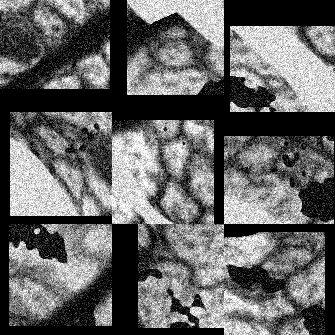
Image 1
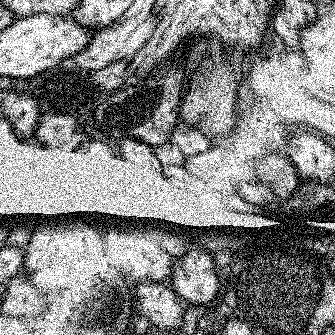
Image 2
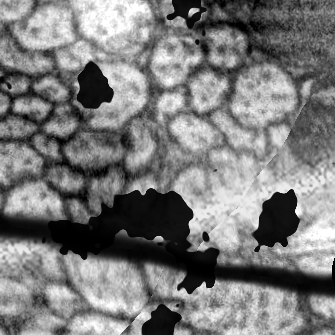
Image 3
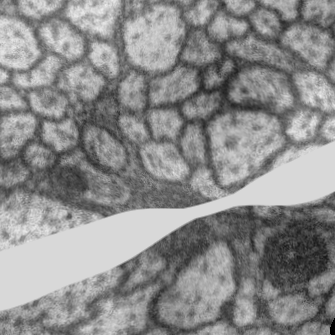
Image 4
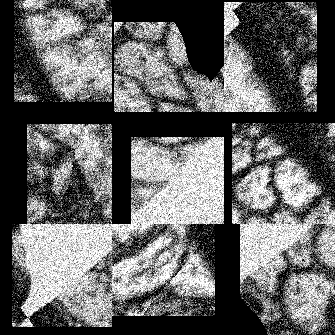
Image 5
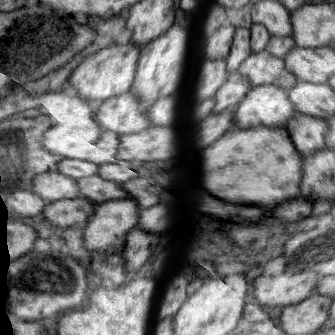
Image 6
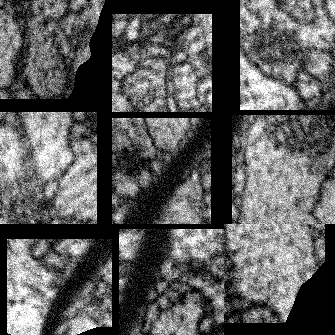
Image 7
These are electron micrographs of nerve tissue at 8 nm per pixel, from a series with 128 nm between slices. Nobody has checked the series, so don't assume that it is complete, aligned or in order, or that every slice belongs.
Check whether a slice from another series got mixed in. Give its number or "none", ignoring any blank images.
7

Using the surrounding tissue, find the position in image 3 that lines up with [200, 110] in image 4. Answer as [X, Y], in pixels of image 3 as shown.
[80, 189]

